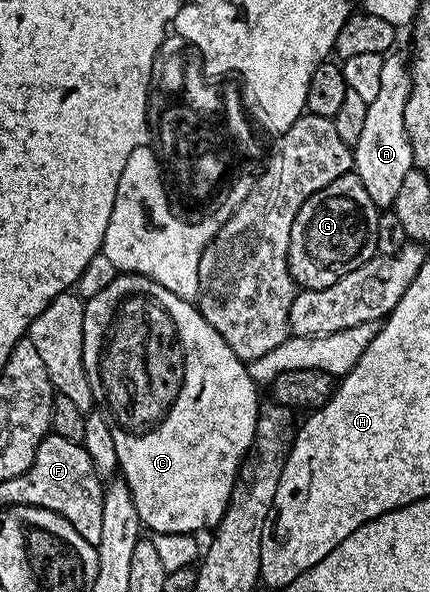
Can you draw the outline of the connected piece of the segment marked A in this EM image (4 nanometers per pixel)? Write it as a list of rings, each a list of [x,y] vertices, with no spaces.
[[[392,52],[382,64],[379,91],[375,100],[368,102],[362,133],[352,146],[352,165],[362,188],[378,208],[395,207],[402,180],[414,168],[412,141],[406,132],[406,100],[412,91],[412,71],[409,59]]]

